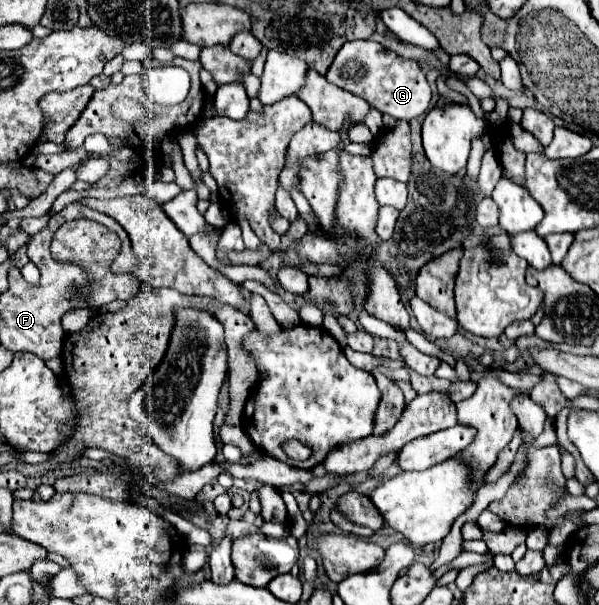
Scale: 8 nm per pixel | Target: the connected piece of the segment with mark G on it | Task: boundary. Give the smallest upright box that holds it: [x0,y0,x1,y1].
[327,39,431,119]

